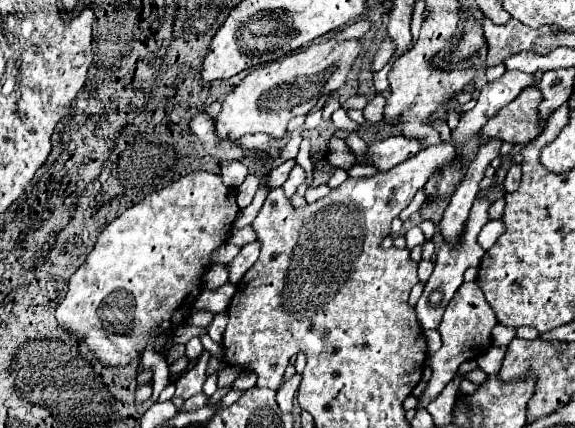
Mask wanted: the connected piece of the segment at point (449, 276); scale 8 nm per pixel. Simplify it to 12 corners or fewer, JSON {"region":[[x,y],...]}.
{"region":[[477,197],[459,243],[443,241],[419,297],[417,321],[437,329],[469,267],[485,251],[477,243],[491,197]]}

